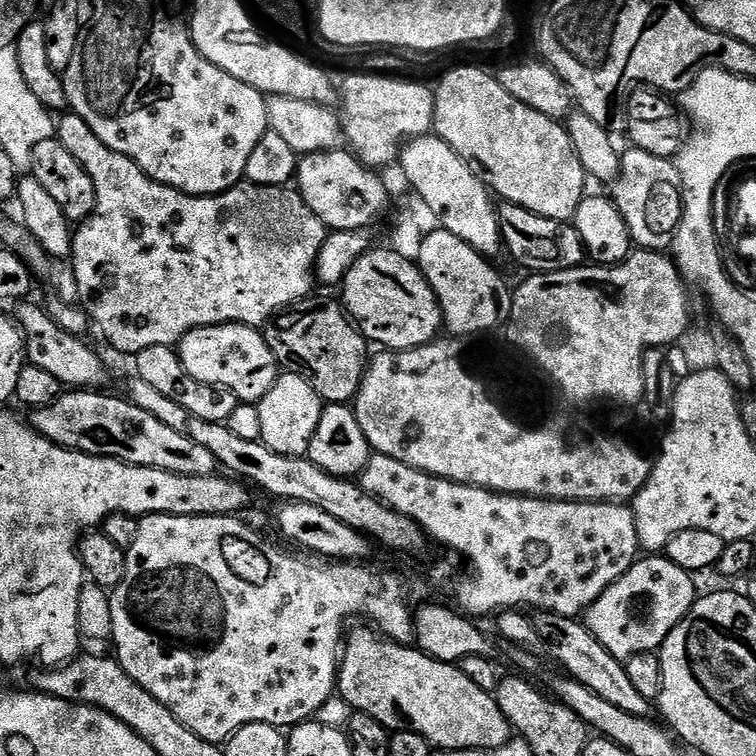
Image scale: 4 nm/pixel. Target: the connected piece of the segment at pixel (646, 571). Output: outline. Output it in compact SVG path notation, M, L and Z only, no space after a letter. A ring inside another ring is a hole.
M645 555L595 600L586 613L588 628L621 662L634 654L656 652L666 642L670 630L686 618L696 603L698 591L692 580L695 580L693 573L682 570L682 566L674 566L667 555Z

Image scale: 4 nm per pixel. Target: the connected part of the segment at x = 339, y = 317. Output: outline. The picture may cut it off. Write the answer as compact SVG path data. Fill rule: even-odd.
M305 298L297 300L295 304L291 304L289 308L285 308L276 313L267 324L263 325L262 331L264 333L264 340L270 346L270 350L274 354L277 365L285 372L293 372L298 374L302 378L306 378L306 382L310 382L310 386L314 386L314 390L320 396L320 399L325 404L348 404L349 402L355 401L358 390L360 389L360 383L364 377L364 370L368 367L368 361L370 359L369 341L366 339L363 332L360 331L359 327L350 319L343 303L339 299L336 300L316 300L317 298Z

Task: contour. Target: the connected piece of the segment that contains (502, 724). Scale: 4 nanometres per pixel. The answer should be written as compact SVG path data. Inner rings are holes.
M369 628L349 631L342 648L338 694L352 709L378 718L389 730L422 734L436 750L489 749L508 743L510 725L493 693L478 690L457 665L438 662L419 647L394 644Z

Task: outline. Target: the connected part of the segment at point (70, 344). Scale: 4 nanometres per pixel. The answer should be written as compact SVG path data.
M20 302L15 305L14 319L21 335L24 336L24 354L27 363L39 366L49 374L54 374L62 386L72 390L96 390L100 383L107 378L108 372L100 361L100 356L81 337L70 334L58 326L48 315L47 307L32 304L33 302Z

